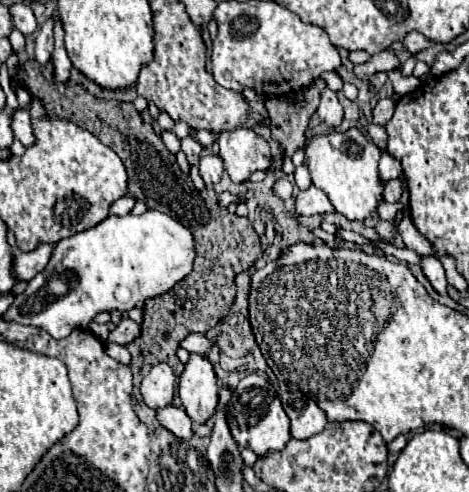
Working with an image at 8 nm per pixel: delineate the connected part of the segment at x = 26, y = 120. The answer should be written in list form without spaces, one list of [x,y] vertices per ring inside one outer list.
[[[29,106],[27,108],[17,108],[17,112],[13,112],[11,128],[13,128],[15,138],[25,148],[29,148],[29,144],[33,144],[33,124],[31,124],[31,116],[29,116]]]

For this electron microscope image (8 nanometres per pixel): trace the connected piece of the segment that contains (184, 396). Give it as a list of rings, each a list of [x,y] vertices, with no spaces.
[[[191,354],[179,380],[179,396],[193,422],[205,424],[215,414],[217,392],[219,384],[211,362]]]

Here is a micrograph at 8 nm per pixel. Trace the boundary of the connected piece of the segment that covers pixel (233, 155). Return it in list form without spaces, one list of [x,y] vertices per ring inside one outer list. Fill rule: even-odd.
[[[251,128],[223,132],[217,144],[219,158],[223,160],[225,170],[235,184],[247,182],[253,172],[269,170],[271,166],[269,142]]]

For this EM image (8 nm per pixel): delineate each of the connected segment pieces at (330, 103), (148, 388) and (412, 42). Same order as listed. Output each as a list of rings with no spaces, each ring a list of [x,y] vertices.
[[[325,88],[321,92],[321,104],[317,108],[317,114],[321,118],[321,122],[325,122],[329,128],[337,128],[343,120],[343,108],[337,100],[337,94],[329,88]]]
[[[157,364],[141,382],[141,396],[143,402],[153,408],[165,408],[173,402],[175,392],[175,374],[169,364]]]
[[[409,32],[409,34],[403,38],[403,46],[405,46],[411,54],[417,54],[417,52],[429,48],[431,42],[425,40],[425,36],[421,36],[419,32]]]

